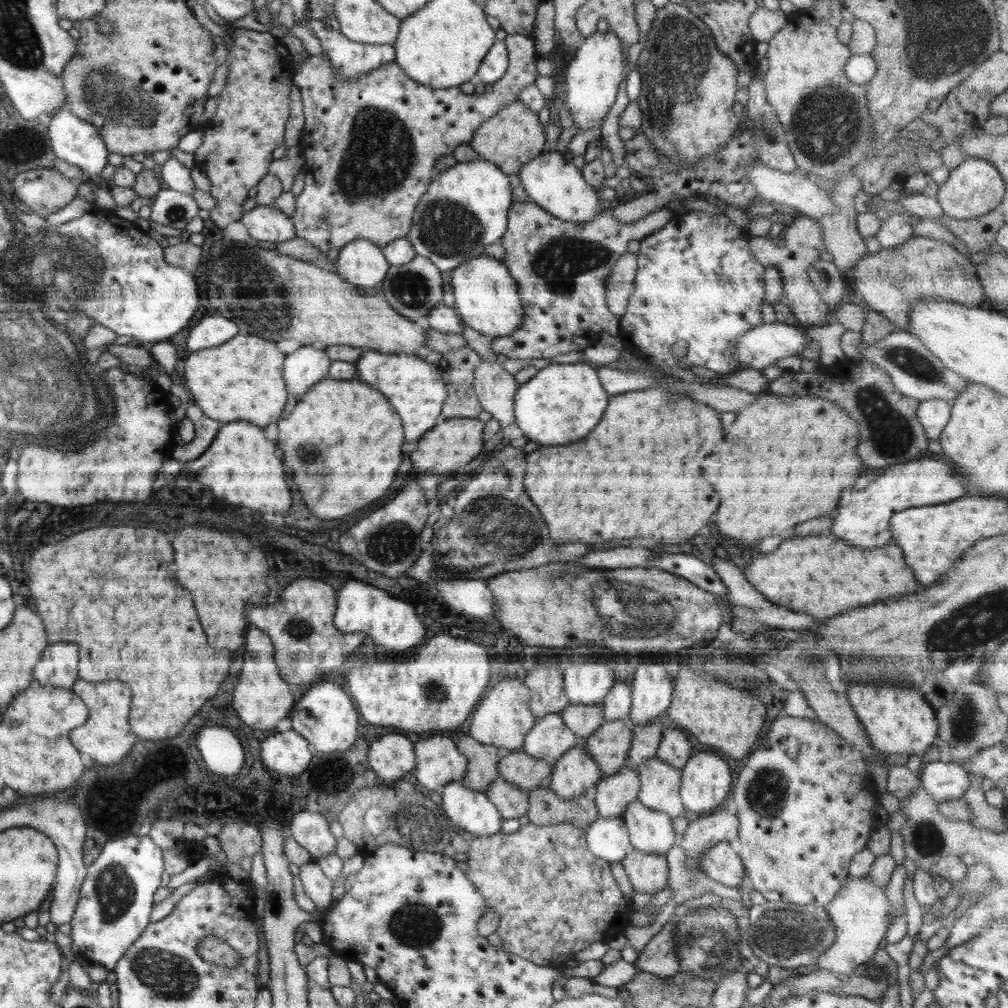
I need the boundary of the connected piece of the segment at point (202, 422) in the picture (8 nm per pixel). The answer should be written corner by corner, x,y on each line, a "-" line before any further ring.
192,406
186,410
186,416
194,422
195,435
194,439
184,446
180,445
174,450
174,458
176,460
196,460
202,452
208,450
208,446
214,442
219,428
222,428
222,423
217,420
206,418
198,406

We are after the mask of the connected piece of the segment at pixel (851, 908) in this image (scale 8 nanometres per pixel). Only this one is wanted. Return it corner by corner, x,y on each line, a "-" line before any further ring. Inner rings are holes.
870,876
862,878
849,877
844,889
827,905
828,917
834,925
834,944
814,962
819,970
828,970
838,974
852,973
858,966
868,963
879,949
893,919
896,918
896,908
885,893
886,886
876,886

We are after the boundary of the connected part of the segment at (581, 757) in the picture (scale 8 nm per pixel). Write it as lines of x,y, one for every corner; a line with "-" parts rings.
581,742
568,750
552,767
552,775
545,785
563,800
582,797
602,779
599,767
584,753

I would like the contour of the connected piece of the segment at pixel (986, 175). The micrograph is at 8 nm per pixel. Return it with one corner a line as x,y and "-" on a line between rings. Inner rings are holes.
967,157
956,168
950,169
946,182
939,185
936,200
944,214
952,219
970,219
996,209
1004,194
1006,194
1004,179
994,165
982,158

